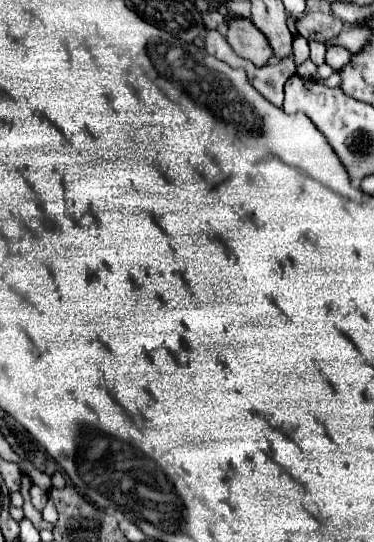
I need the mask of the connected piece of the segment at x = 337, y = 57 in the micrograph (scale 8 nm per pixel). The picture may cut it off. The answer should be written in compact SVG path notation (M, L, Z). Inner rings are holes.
M331 37L325 42L327 47L325 63L329 63L333 69L337 69L337 71L339 71L339 69L347 63L347 59L349 59L349 57L353 57L353 53L351 53L351 51L347 51L345 47L336 45L336 40L337 37Z

